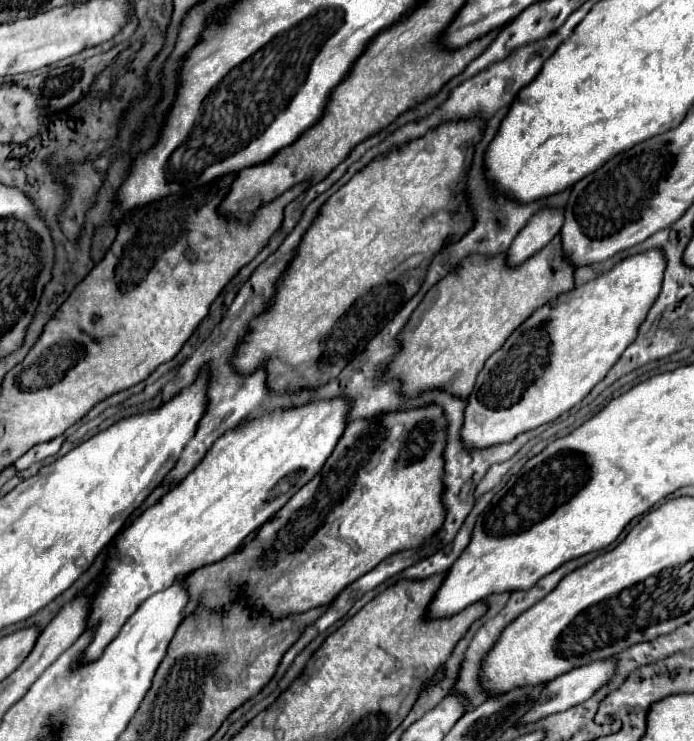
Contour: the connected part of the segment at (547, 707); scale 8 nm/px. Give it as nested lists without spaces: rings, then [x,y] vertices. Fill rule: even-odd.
[[[615,656],[611,660],[597,660],[597,664],[585,664],[583,668],[573,668],[571,672],[563,674],[563,676],[557,676],[555,680],[551,680],[547,684],[547,688],[543,690],[541,698],[537,700],[537,704],[531,708],[531,712],[527,712],[519,724],[527,724],[527,722],[537,722],[539,718],[545,718],[549,714],[555,714],[555,712],[563,712],[575,704],[581,704],[585,702],[587,698],[591,698],[599,688],[607,686],[611,682],[611,678],[615,676],[615,670],[617,670],[617,660]]]

